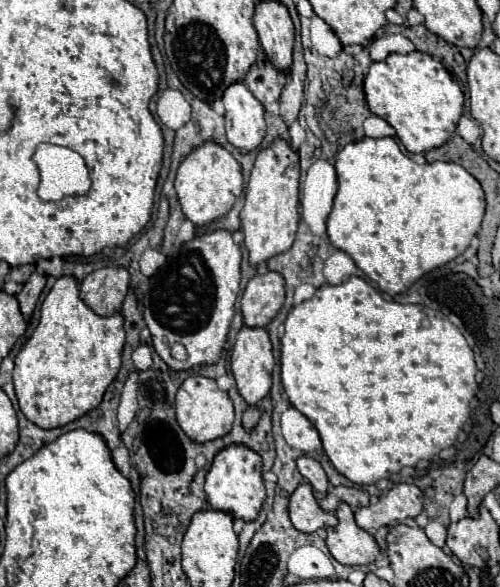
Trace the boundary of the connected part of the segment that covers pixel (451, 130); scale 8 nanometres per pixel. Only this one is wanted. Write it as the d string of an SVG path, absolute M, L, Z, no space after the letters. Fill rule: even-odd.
M417 50L409 54L389 54L387 60L373 62L369 68L369 76L365 78L365 96L367 96L369 110L381 116L383 120L387 120L397 130L399 142L411 154L419 154L419 152L427 152L427 150L443 146L455 134L457 122L465 106L465 96L459 82L453 80L453 76L447 72L447 68L439 60Z

